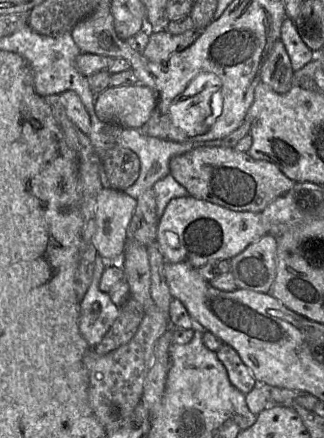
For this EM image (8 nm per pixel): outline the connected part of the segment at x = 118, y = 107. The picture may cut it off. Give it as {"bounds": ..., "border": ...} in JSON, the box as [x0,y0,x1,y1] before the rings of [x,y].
{"bounds":[94,86,157,128],"border":[[[109,86],[96,94],[94,109],[105,123],[126,128],[141,128],[147,123],[157,105],[157,94],[148,86]]]}

